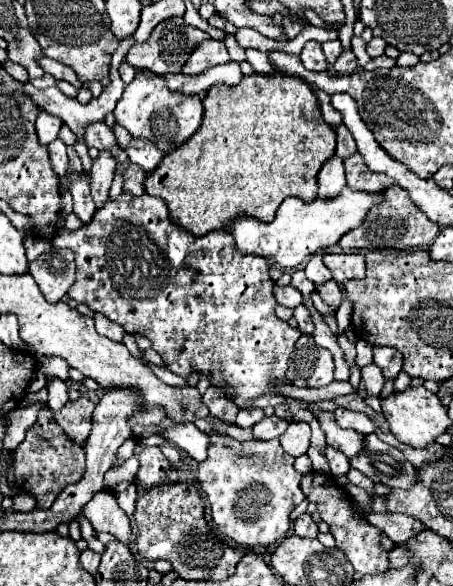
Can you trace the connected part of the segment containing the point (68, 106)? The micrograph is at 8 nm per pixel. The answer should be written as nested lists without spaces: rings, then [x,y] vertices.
[[[110,68],[110,84],[104,88],[104,92],[102,92],[98,98],[92,98],[88,104],[80,104],[76,98],[68,98],[68,96],[64,96],[56,86],[50,86],[50,88],[46,88],[46,90],[38,90],[38,88],[34,88],[30,82],[26,82],[24,90],[26,90],[26,94],[28,94],[30,98],[34,98],[34,102],[36,102],[40,108],[48,110],[50,114],[58,116],[66,126],[70,126],[70,130],[76,134],[74,150],[76,150],[76,152],[78,152],[78,156],[80,156],[84,171],[89,172],[92,168],[93,160],[88,154],[88,146],[86,146],[86,142],[84,142],[84,134],[86,134],[86,128],[88,128],[90,124],[94,124],[94,122],[104,122],[106,114],[110,114],[110,112],[114,110],[114,106],[116,106],[118,98],[122,96],[124,82],[120,80],[118,68]]]

